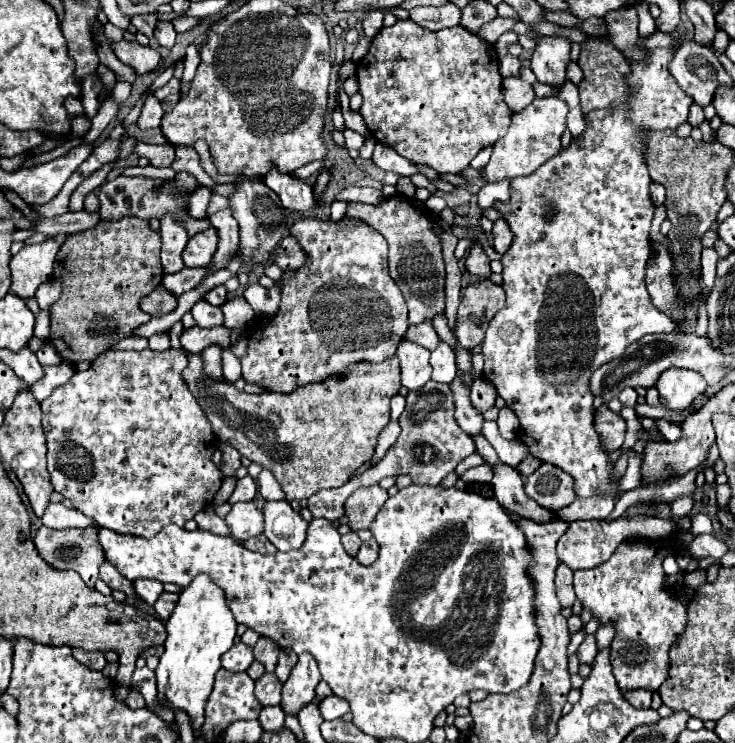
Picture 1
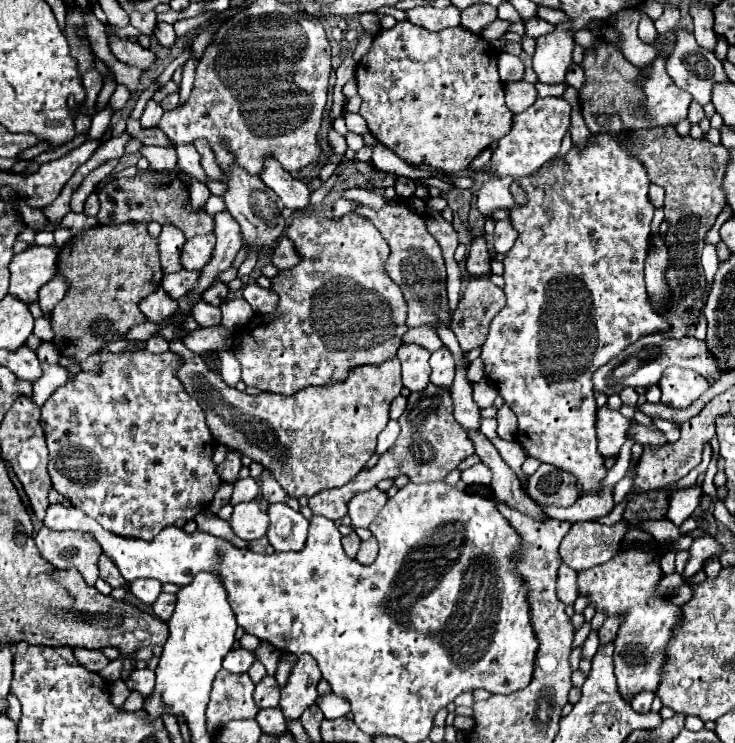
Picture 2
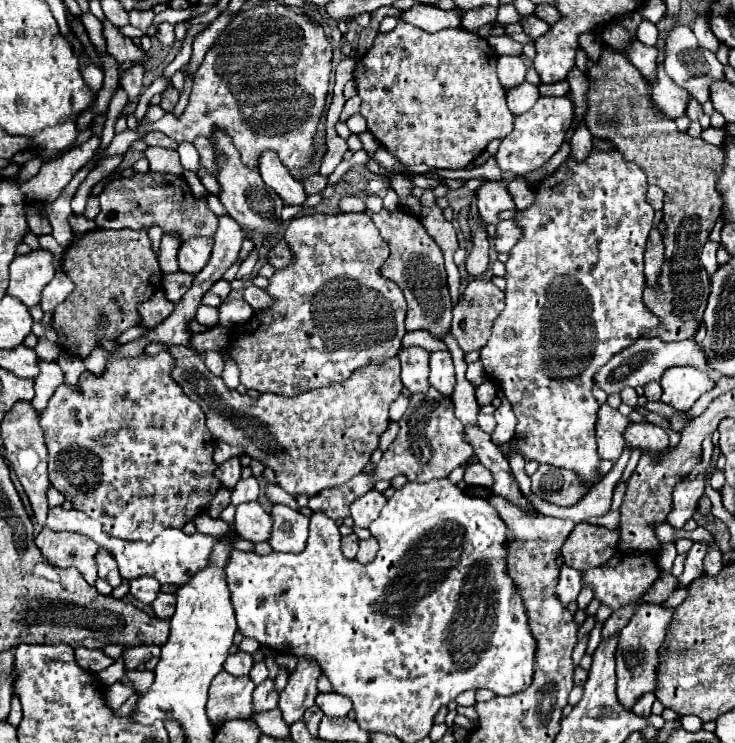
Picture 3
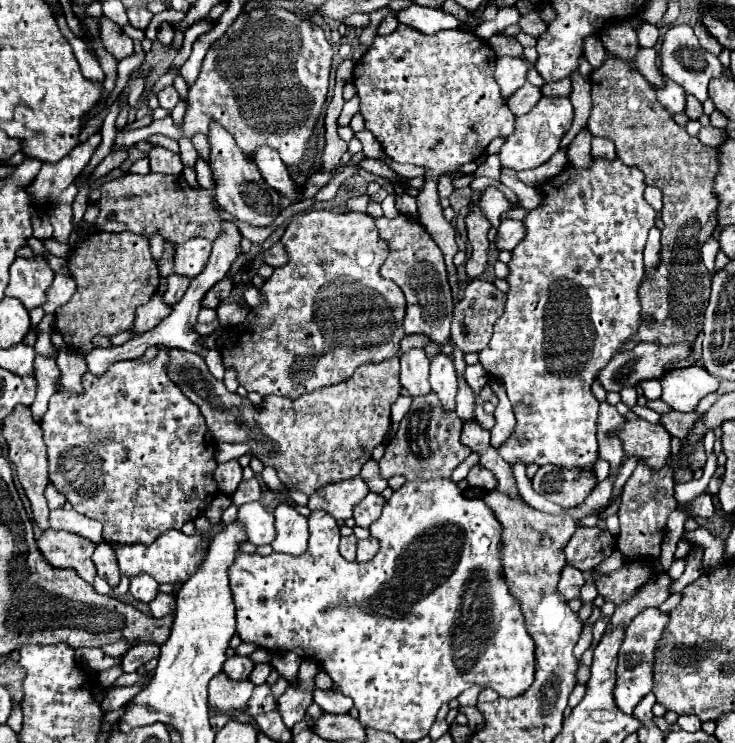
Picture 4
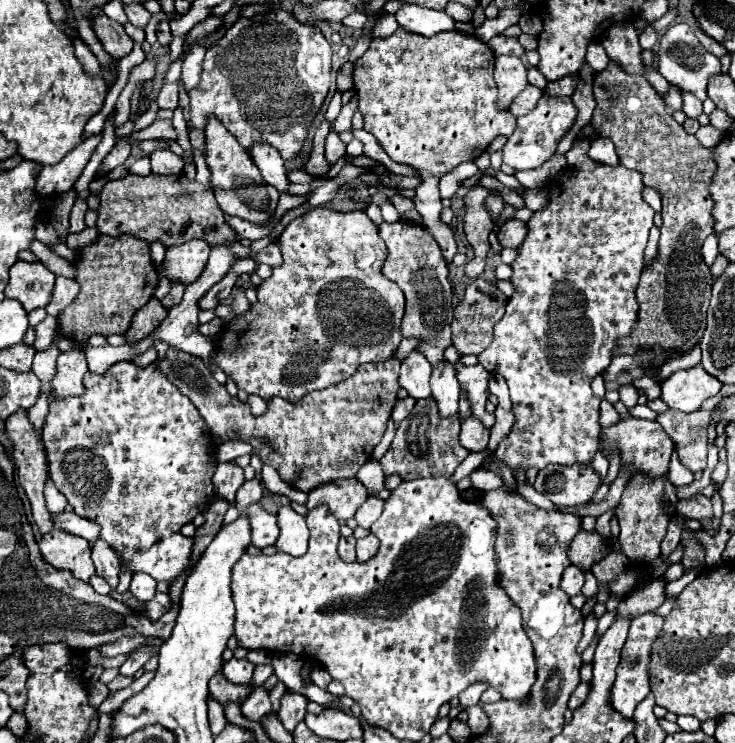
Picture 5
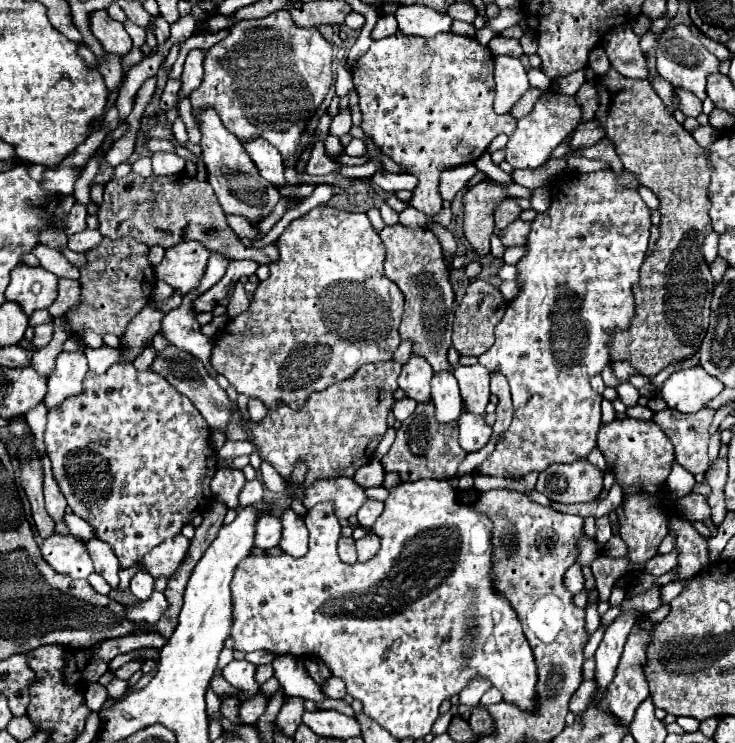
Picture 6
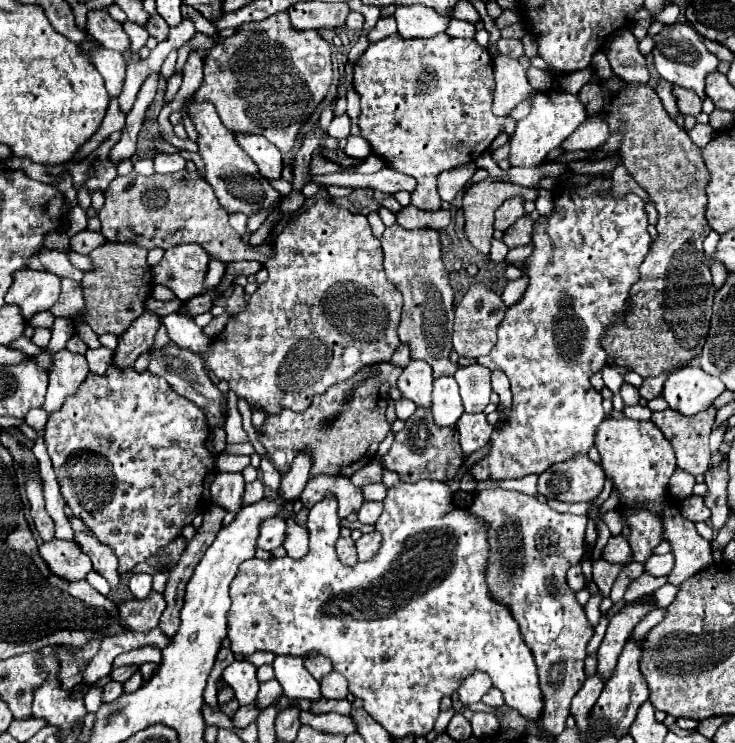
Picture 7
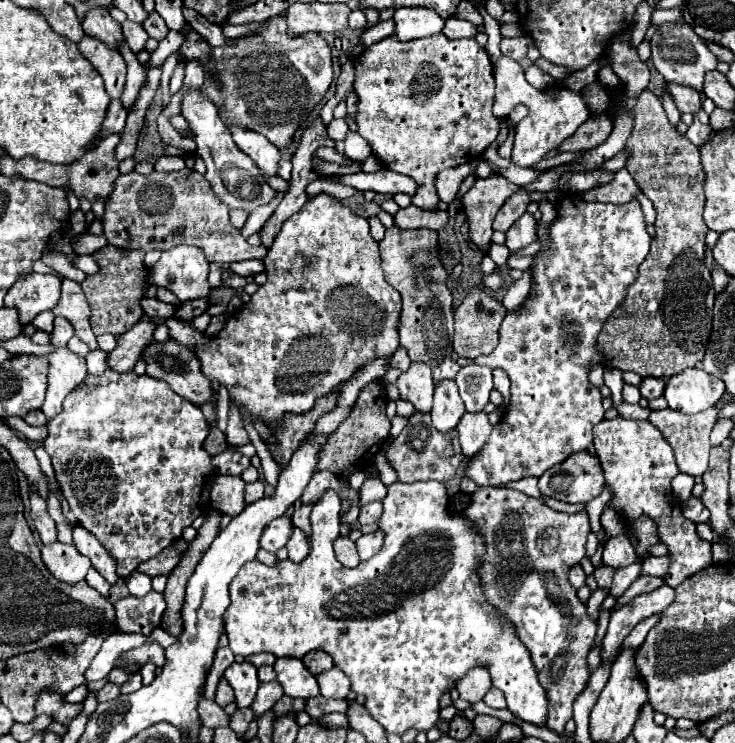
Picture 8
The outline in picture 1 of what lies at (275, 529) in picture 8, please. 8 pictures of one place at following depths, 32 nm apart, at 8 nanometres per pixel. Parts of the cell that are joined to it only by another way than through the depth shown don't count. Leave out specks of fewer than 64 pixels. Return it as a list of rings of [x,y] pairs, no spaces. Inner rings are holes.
[[[254,502],[232,504],[232,510],[224,520],[232,530],[232,536],[238,540],[250,540],[264,532],[264,514]]]

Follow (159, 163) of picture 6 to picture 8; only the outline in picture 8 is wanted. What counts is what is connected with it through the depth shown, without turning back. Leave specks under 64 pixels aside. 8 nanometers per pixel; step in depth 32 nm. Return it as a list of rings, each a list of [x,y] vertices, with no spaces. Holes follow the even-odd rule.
[[[162,156],[162,158],[156,162],[156,166],[154,166],[154,168],[156,168],[156,170],[160,170],[160,172],[164,172],[164,170],[172,172],[172,170],[182,170],[182,168],[186,168],[186,162],[184,162],[184,158]]]

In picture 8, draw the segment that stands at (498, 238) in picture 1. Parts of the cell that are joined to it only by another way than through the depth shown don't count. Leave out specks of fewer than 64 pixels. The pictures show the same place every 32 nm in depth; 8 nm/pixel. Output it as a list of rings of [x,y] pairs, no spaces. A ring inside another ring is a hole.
[[[526,212],[506,232],[506,246],[510,252],[516,252],[530,246],[532,242],[536,242],[536,218]]]

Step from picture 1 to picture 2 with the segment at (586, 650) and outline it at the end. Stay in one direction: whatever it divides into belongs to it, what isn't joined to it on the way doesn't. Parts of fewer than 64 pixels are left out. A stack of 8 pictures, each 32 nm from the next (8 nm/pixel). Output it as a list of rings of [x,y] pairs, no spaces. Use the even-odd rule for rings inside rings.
[[[592,630],[592,632],[590,632],[590,636],[588,636],[588,638],[586,638],[586,642],[584,642],[584,648],[582,648],[582,658],[592,658],[592,656],[596,654],[598,646],[600,646],[598,630]]]

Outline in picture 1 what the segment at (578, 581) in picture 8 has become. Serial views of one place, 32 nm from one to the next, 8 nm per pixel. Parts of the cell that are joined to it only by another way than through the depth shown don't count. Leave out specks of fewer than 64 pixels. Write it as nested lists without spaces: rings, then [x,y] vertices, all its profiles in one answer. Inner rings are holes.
[[[566,564],[558,566],[558,570],[556,570],[556,596],[564,608],[572,606],[576,600],[576,594],[572,588],[572,576],[574,576],[574,572]]]

